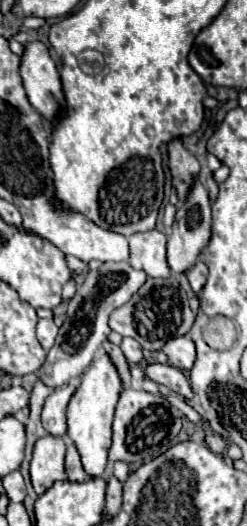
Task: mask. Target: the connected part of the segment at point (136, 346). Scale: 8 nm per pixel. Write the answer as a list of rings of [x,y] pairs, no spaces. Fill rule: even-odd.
[[[124,337],[124,341],[122,341],[120,347],[122,347],[122,351],[124,351],[128,363],[140,363],[140,361],[144,359],[144,355],[142,355],[142,347],[140,347],[140,343],[138,343],[136,339],[132,339],[132,337]]]

